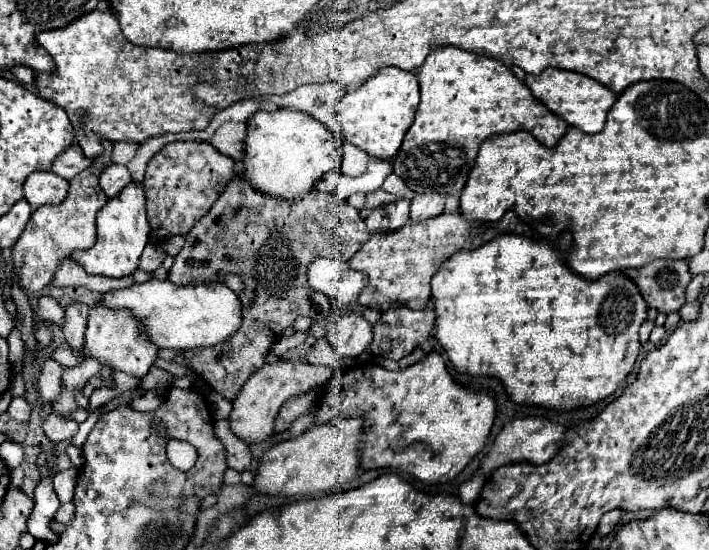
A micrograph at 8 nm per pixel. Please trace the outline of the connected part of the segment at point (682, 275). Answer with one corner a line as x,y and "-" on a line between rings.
651,261
621,273
639,287
645,303
659,313
673,313
685,305
685,287
691,281
687,261

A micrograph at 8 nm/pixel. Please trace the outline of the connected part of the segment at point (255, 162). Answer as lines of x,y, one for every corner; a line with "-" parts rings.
293,109
257,111
247,121
241,177
259,193
287,201
303,199
327,171
339,167
341,145
317,119

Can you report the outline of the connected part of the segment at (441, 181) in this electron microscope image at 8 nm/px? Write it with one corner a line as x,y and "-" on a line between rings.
441,47
433,49
427,55
425,63
418,69
417,79
421,87
421,103
409,131
405,133
401,153
393,159
393,173
399,175
405,185
415,193
441,193
441,195
459,195
467,183
469,171
473,169
479,145
491,137
513,131
529,131
537,141
547,147
555,147
567,131
567,123
557,119
545,105
535,101
527,85
519,81
513,71
499,59
481,57
459,47

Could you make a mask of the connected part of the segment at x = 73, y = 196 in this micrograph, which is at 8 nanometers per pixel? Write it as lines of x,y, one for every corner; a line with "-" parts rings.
105,141
105,153
93,159
93,165
69,181
69,197
61,205
43,205
33,211
25,233
13,247
13,263
19,271
19,283
25,291
41,291
53,281
57,267
77,249
89,249
97,241
95,217
107,203
107,195
99,187
99,175
111,163
111,143

